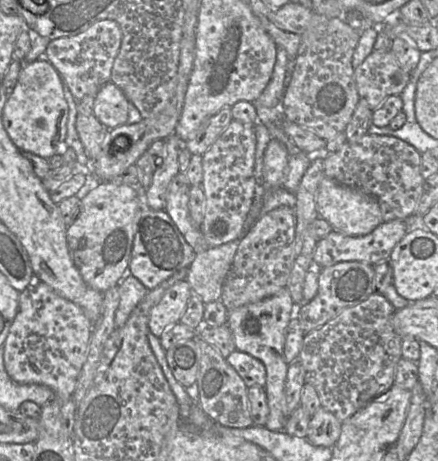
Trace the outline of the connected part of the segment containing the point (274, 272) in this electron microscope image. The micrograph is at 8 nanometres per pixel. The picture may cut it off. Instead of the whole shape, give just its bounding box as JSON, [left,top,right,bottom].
[221,206,295,311]

